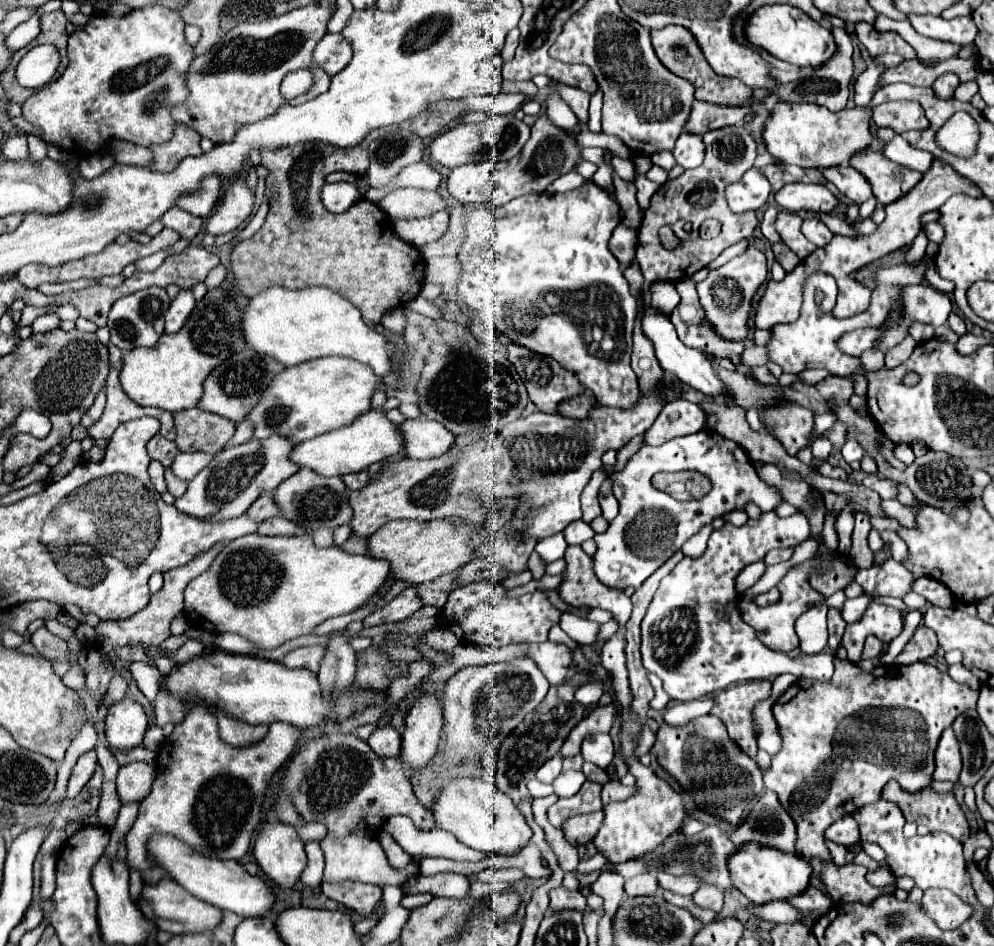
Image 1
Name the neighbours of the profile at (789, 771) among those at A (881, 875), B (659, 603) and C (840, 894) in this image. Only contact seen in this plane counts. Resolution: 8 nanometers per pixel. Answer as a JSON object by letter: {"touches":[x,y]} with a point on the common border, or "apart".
{"A":"apart","B":{"touches":[820,679]},"C":{"touches":[819,859]}}

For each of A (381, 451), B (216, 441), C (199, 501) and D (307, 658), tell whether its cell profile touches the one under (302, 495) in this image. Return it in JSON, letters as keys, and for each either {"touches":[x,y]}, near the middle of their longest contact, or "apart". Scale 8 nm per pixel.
{"A":{"touches":[320,474]},"B":"apart","C":{"touches":[284,480]},"D":"apart"}

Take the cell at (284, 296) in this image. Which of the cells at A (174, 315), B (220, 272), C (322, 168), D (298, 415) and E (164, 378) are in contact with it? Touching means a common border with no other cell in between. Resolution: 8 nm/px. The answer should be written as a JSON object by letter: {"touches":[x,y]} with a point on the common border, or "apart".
{"A":"apart","B":"apart","C":{"touches":[324,286]},"D":{"touches":[340,356]},"E":{"touches":[242,330]}}

